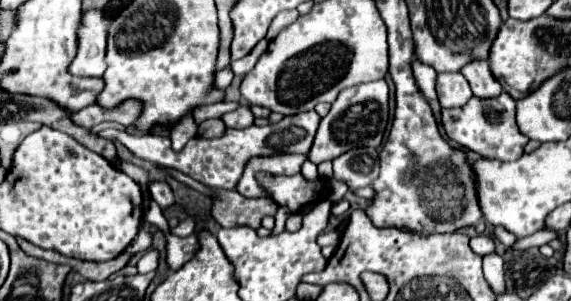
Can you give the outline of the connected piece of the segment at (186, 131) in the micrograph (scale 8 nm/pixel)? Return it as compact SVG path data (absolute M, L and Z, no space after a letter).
M188 111L188 115L184 115L184 119L180 119L178 125L172 129L172 135L170 135L170 139L172 139L172 149L174 149L176 153L182 151L184 145L188 143L188 139L190 139L192 135L196 135L196 131L198 131L198 125L194 123L192 111Z

